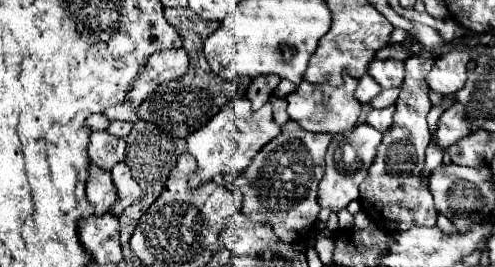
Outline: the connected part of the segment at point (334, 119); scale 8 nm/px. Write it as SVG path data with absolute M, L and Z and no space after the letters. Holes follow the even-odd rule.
M342 72L343 87L332 87L328 83L319 85L299 85L299 89L295 93L291 93L287 97L289 107L287 113L293 121L297 121L303 129L307 131L329 131L329 133L343 133L349 131L357 125L359 121L359 113L363 109L363 105L354 97L354 91L357 88L358 80L349 76L346 72ZM299 103L301 105L299 105ZM313 111L313 113L311 113Z

